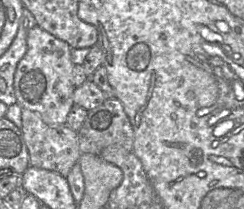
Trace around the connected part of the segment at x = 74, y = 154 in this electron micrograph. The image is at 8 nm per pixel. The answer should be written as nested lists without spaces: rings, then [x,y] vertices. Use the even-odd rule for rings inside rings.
[[[26,108],[22,109],[21,121],[21,132],[28,150],[29,166],[57,172],[66,177],[82,154],[78,144],[78,133],[67,124],[48,125],[37,113]]]

